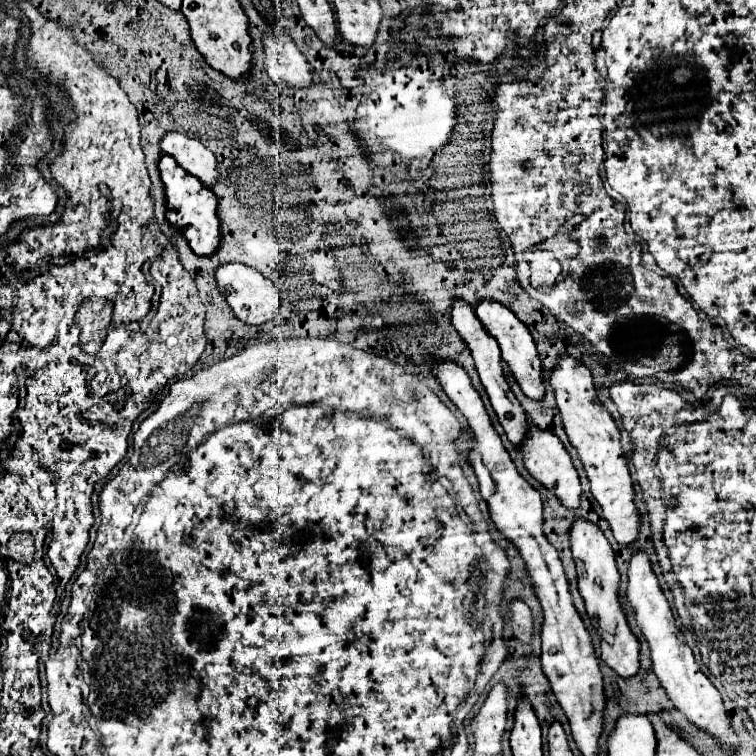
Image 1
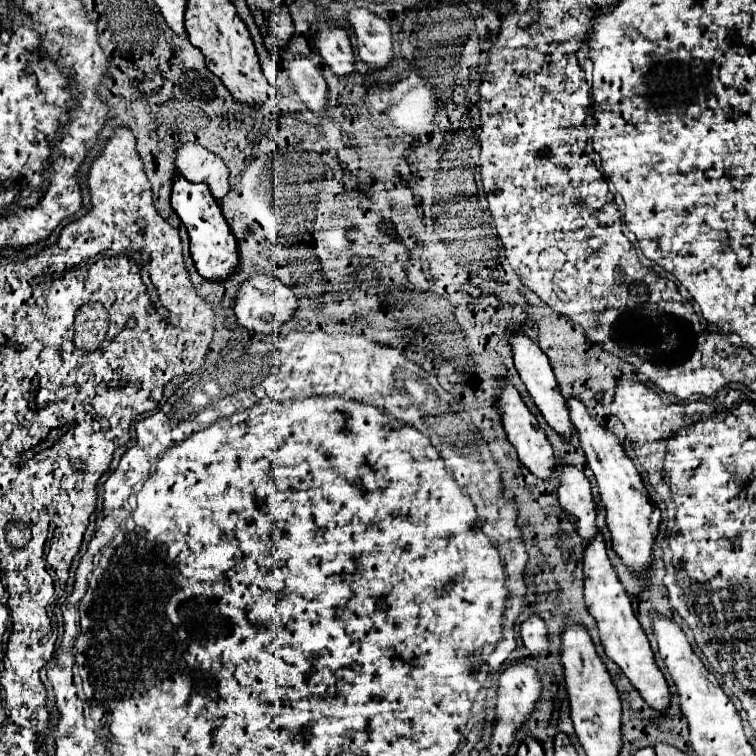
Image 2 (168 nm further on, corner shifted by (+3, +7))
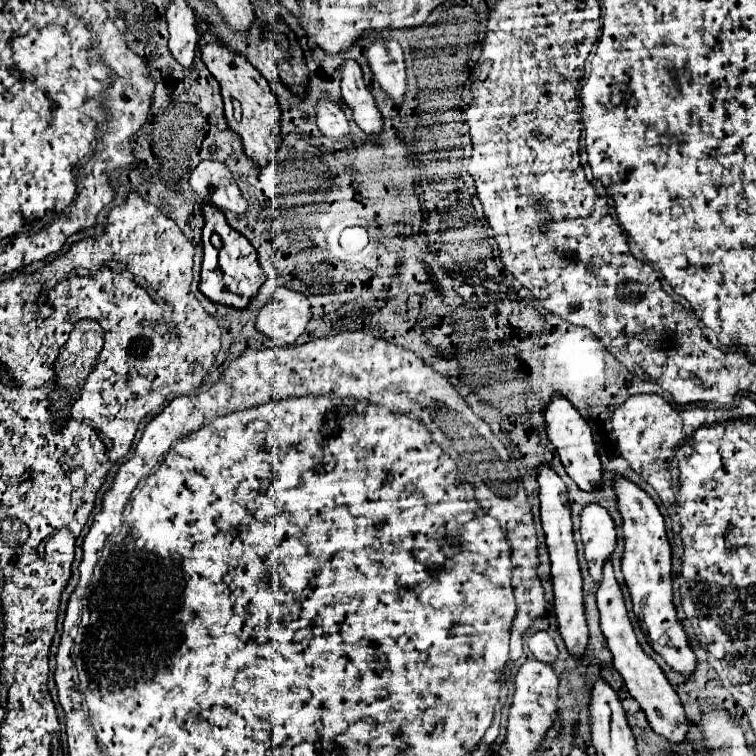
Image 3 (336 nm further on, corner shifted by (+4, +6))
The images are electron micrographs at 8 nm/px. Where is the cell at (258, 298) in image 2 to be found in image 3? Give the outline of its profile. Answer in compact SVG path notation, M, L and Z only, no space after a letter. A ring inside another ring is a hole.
M279 285L273 299L259 309L255 327L267 337L291 345L305 331L309 319L311 305L305 295Z

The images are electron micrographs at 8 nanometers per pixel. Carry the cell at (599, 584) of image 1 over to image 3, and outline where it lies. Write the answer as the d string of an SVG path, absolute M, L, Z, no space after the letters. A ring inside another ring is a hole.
M609 561L603 565L603 579L597 585L597 609L599 609L599 615L601 615L601 631L607 639L609 651L613 655L613 665L621 673L631 697L645 711L649 725L653 727L655 733L663 735L667 741L675 741L675 743L683 741L685 733L687 733L687 723L685 723L685 711L683 711L683 705L679 701L679 695L675 693L675 689L667 681L661 667L655 663L655 659L651 659L641 649L641 645L635 637L633 625L629 621L627 607L625 607L625 601L623 601L619 583L613 575L613 567L611 567Z

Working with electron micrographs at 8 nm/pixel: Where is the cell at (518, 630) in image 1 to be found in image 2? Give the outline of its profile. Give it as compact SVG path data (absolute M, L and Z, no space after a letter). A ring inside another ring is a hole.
M538 616L528 618L528 620L520 626L520 636L522 636L524 646L526 646L532 654L544 652L544 650L548 648L548 630L546 630L546 624L544 624Z

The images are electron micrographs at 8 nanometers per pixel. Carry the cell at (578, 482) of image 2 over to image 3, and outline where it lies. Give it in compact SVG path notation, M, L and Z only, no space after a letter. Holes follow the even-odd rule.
M587 503L579 515L579 521L579 533L585 547L585 559L589 563L589 573L597 583L603 563L611 557L615 549L615 525L607 509L599 507L597 503Z

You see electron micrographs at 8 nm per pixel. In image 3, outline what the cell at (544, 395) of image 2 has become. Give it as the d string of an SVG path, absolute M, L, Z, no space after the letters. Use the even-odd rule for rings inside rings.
M553 395L547 401L543 413L545 413L547 437L555 445L567 475L583 491L591 491L591 489L599 487L599 483L601 483L601 463L599 463L597 447L595 447L595 441L593 441L593 435L591 435L591 427L587 425L587 421L579 415L579 411L563 395Z

